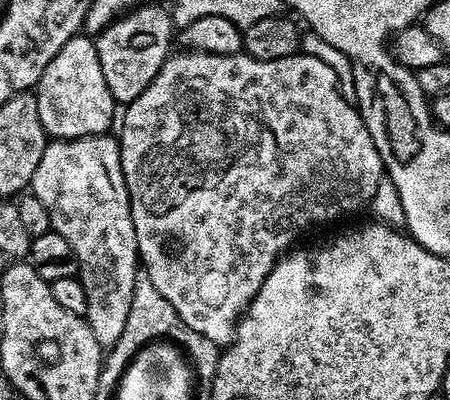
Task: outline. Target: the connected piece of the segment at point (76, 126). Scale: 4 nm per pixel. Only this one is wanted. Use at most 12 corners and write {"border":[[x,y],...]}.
{"border":[[70,37],[34,95],[54,140],[103,136],[118,116],[96,41]]}

